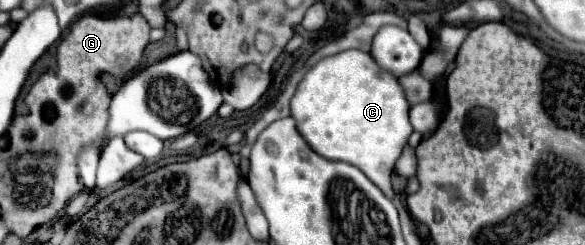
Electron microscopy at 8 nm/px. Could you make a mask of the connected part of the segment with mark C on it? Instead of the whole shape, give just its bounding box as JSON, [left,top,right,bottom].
[291,49,413,199]

